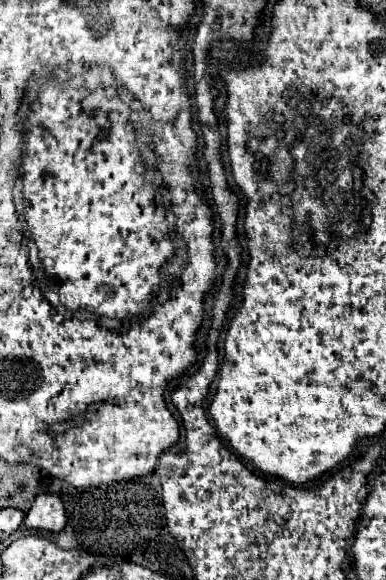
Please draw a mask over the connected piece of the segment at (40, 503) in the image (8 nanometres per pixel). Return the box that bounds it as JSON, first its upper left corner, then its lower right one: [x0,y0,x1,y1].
[25,494,67,532]

